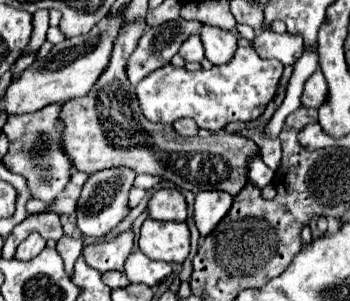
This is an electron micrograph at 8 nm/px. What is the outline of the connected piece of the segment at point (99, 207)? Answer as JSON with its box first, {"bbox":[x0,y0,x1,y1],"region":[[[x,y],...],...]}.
{"bbox":[76,166,136,238],"region":[[[128,166],[100,170],[100,172],[94,172],[88,176],[86,184],[82,186],[82,194],[76,202],[76,224],[84,236],[102,238],[112,228],[116,228],[118,222],[122,222],[128,216],[128,212],[130,212],[128,192],[134,186],[134,178],[136,178],[136,172]]]}

